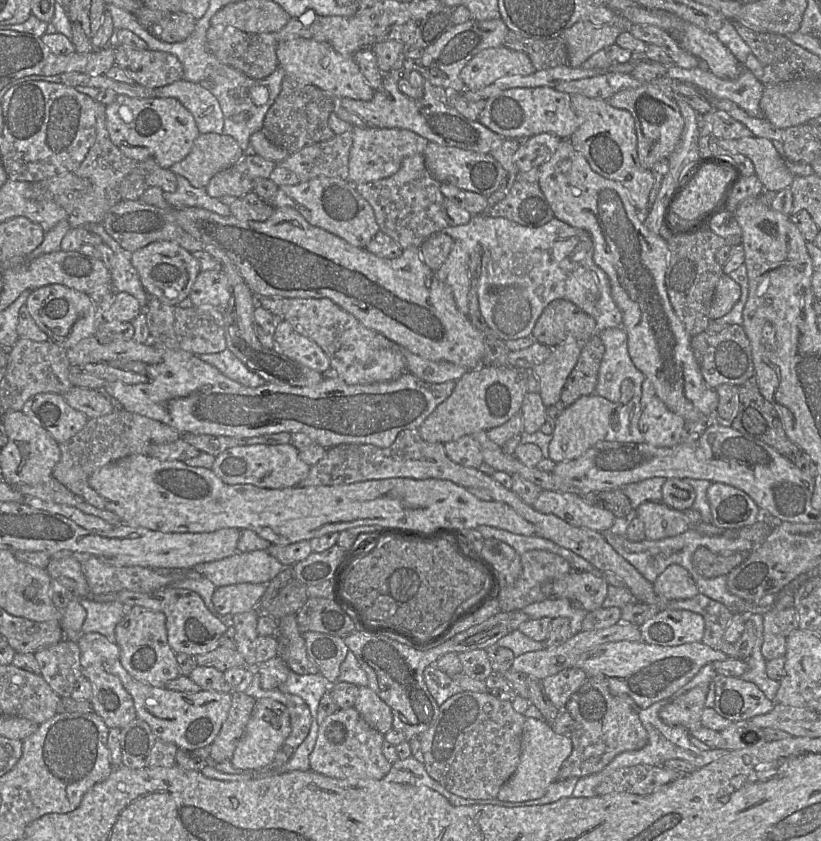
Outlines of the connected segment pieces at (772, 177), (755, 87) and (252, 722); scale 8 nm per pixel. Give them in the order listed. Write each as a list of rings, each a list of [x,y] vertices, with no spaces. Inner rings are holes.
[[[752,136],[735,140],[717,139],[717,144],[732,153],[748,157],[765,191],[778,192],[792,184],[795,176],[790,173],[786,160],[771,140]]]
[[[699,61],[699,66],[694,69],[684,69],[673,65],[668,69],[665,76],[693,85],[700,93],[702,92],[703,97],[731,100],[748,115],[755,118],[763,118],[759,103],[765,86],[744,66],[740,75],[732,80],[721,79],[715,76],[711,71],[709,71],[708,66],[704,61]]]
[[[269,698],[256,699],[252,714],[231,758],[237,769],[250,770],[267,766],[275,758],[291,732],[290,715],[282,703]]]

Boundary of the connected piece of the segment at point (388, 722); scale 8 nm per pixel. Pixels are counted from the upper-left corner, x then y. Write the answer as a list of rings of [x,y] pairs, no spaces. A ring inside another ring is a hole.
[[[368,686],[359,687],[354,708],[365,722],[381,734],[392,729],[391,708]]]

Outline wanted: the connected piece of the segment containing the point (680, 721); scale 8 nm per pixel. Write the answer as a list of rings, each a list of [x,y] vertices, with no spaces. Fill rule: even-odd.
[[[697,686],[677,697],[660,710],[660,719],[671,726],[683,726],[688,731],[700,728],[708,690],[709,686]]]

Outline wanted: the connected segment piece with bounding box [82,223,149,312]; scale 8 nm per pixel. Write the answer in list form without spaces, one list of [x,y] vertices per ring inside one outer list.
[[[92,223],[86,226],[91,231],[102,238],[114,252],[115,262],[111,269],[111,284],[116,292],[127,292],[134,296],[144,312],[149,300],[149,295],[143,288],[138,272],[131,263],[131,252],[122,248],[119,243],[105,231],[102,223]]]

